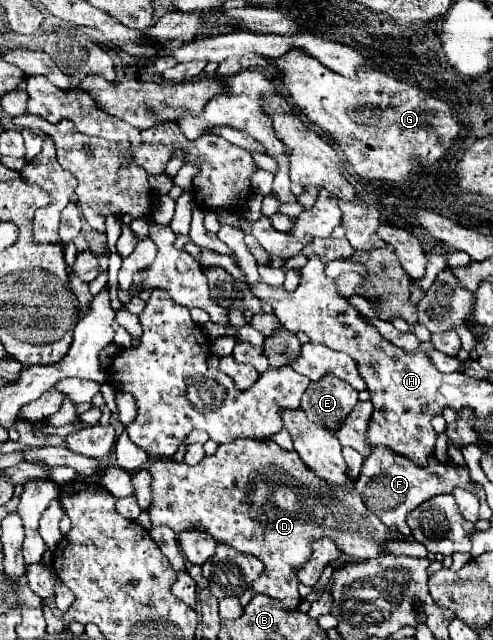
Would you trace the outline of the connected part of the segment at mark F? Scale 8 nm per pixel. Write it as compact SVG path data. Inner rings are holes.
M372 448L370 456L364 460L362 472L354 488L360 492L368 510L372 510L386 526L394 526L404 536L410 536L410 528L406 524L406 514L412 512L422 502L438 496L438 494L452 494L454 488L464 488L474 494L472 484L474 480L468 474L466 466L456 466L452 460L440 462L436 456L428 460L426 468L420 468L416 462L396 456L388 452L388 448Z

